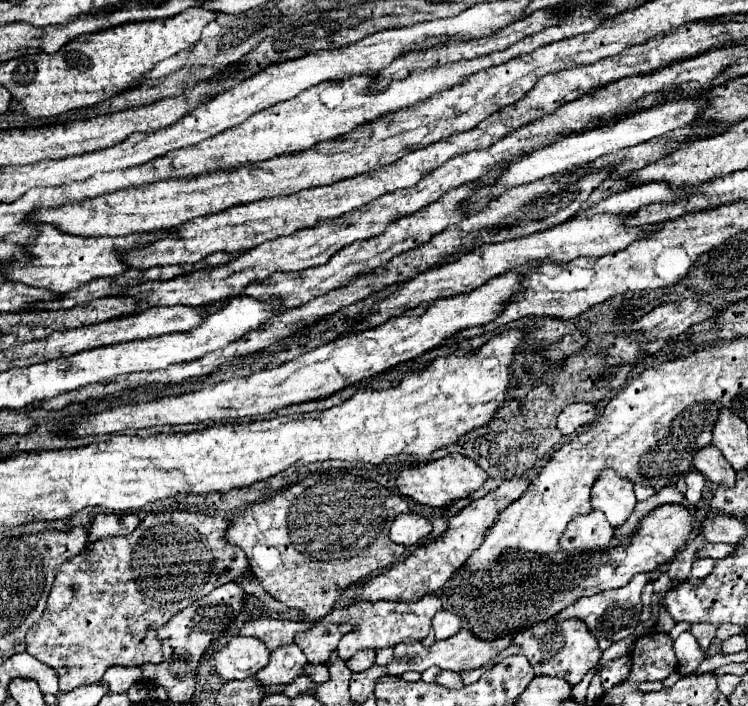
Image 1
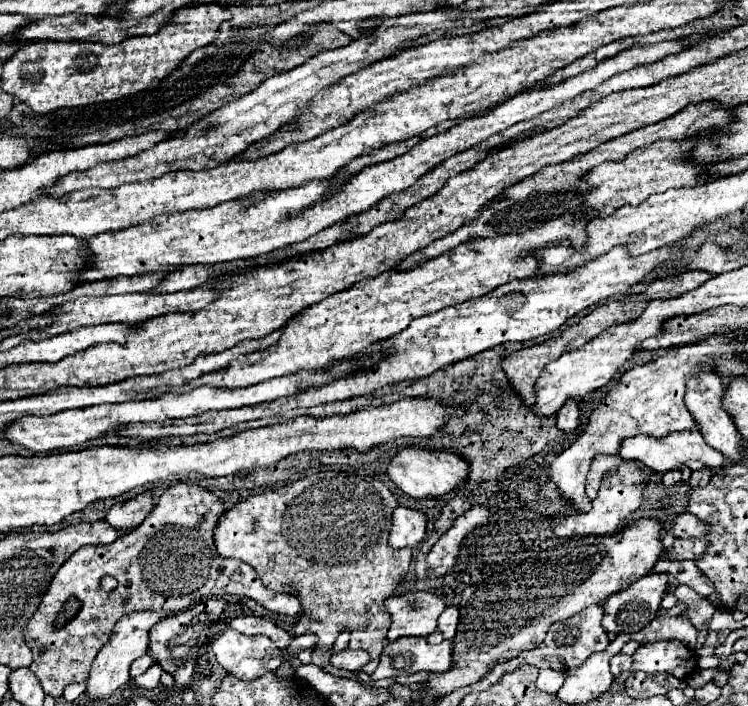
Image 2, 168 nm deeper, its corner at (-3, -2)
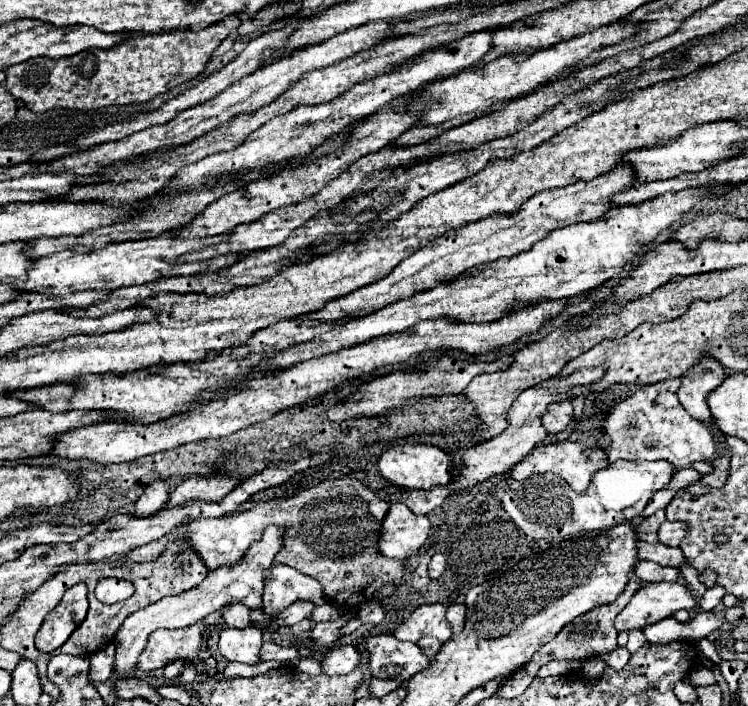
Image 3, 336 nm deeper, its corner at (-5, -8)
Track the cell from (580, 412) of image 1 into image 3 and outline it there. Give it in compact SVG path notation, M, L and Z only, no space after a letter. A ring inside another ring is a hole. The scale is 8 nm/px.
M557 402L547 408L547 414L543 416L543 426L549 434L557 434L563 432L571 420L573 420L571 402Z

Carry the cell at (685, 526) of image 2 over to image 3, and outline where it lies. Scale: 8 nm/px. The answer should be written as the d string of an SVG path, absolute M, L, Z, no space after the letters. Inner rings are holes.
M665 520L659 528L659 542L667 544L667 546L679 546L681 540L685 538L685 532L687 532L687 528L679 520L677 522Z

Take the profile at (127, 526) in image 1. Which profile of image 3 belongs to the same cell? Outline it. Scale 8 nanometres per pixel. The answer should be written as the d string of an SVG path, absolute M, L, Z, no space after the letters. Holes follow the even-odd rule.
M167 480L151 482L145 488L145 492L141 494L141 498L137 500L133 516L153 516L153 514L157 514L165 506L167 498L169 498L169 482Z

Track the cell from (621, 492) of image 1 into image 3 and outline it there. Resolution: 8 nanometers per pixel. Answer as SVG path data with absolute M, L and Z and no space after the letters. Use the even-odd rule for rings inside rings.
M567 440L567 442L557 442L557 444L539 444L537 448L533 448L533 452L529 452L529 456L525 456L519 464L515 464L511 468L511 476L515 480L525 480L531 474L551 472L555 476L561 476L569 486L573 486L575 492L587 492L589 480L593 478L593 474L607 466L609 466L609 462L607 462L607 454L603 450L591 450L591 448L585 448L581 444Z

